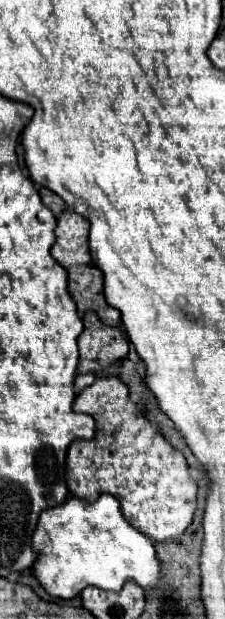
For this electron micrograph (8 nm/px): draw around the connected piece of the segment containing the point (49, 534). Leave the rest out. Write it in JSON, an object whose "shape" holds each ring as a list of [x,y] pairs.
{"shape":[[[102,493],[94,503],[82,501],[78,497],[68,497],[64,503],[42,511],[36,531],[32,535],[32,549],[36,553],[36,561],[32,565],[36,579],[48,595],[58,599],[74,599],[86,587],[100,587],[106,591],[122,589],[126,581],[136,581],[140,587],[152,589],[162,577],[160,561],[156,559],[152,541],[126,523],[120,511],[120,503],[106,493]]]}

